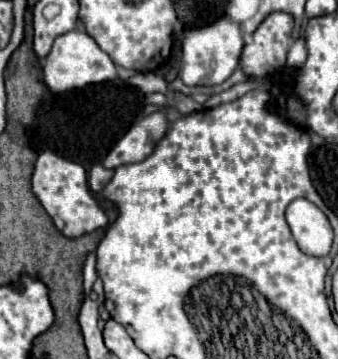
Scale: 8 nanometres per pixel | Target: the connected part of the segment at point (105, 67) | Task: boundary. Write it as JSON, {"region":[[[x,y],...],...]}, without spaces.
{"region":[[[77,28],[55,38],[51,52],[43,60],[43,74],[45,74],[45,84],[53,92],[65,92],[117,78],[117,70],[111,58],[97,46],[97,42],[85,30]]]}

